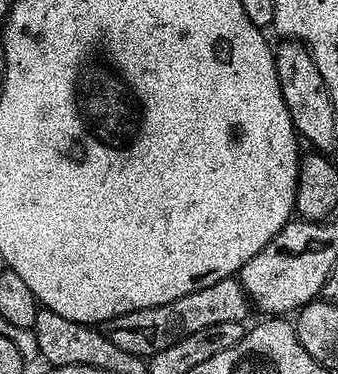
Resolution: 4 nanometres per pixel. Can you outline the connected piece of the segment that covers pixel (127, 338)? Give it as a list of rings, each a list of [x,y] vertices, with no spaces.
[[[229,276],[220,282],[212,282],[212,286],[204,286],[204,290],[184,294],[184,298],[176,298],[176,302],[164,302],[164,306],[148,306],[144,310],[132,310],[118,316],[109,321],[108,328],[116,346],[128,350],[128,354],[149,358],[160,354],[160,350],[168,350],[168,346],[180,342],[180,338],[196,334],[196,330],[216,326],[219,322],[243,322],[249,312],[252,312],[252,305],[242,283]]]

